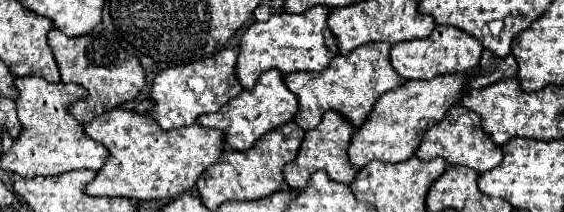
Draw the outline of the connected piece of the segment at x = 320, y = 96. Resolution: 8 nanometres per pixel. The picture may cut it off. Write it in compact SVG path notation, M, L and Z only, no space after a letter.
M369 42L353 50L353 54L335 56L333 62L323 72L291 72L283 76L285 86L289 86L289 90L299 98L299 110L293 122L297 122L297 126L301 126L307 132L321 122L323 112L335 110L349 124L359 128L367 120L375 102L385 92L395 90L397 86L407 82L393 70L389 62L389 50L391 50L389 42Z

